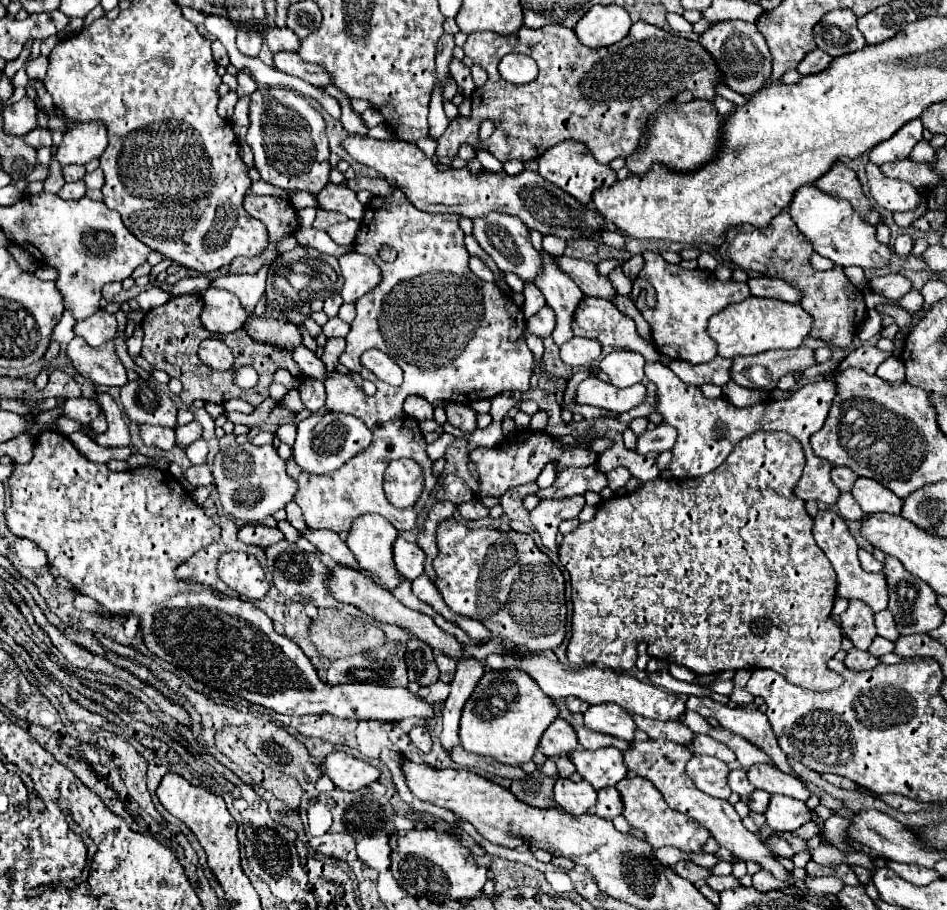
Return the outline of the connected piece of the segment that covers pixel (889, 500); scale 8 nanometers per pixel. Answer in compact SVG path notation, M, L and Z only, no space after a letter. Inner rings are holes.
M857 477L857 481L853 483L853 489L851 489L851 495L861 505L865 515L899 513L901 503L903 503L897 495L893 495L893 491L889 491L875 479L867 479L867 477Z

